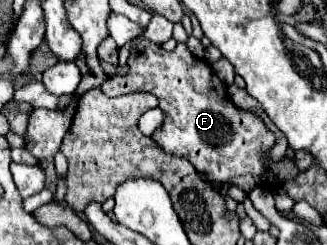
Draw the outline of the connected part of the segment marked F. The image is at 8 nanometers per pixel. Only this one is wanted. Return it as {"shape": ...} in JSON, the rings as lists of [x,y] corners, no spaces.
{"shape":[[[140,39],[128,59],[128,65],[128,75],[108,77],[104,81],[104,95],[120,97],[136,91],[154,93],[166,113],[166,121],[152,135],[152,139],[164,151],[186,157],[200,173],[204,173],[212,181],[214,187],[224,187],[226,183],[230,183],[230,179],[240,175],[254,175],[262,179],[266,175],[266,161],[274,171],[274,179],[278,185],[298,175],[294,159],[284,157],[280,161],[272,161],[266,157],[276,143],[276,135],[264,125],[260,117],[250,111],[238,109],[226,97],[226,83],[210,69],[204,59],[192,55],[186,43],[178,43],[174,51],[164,51],[160,45]]]}

